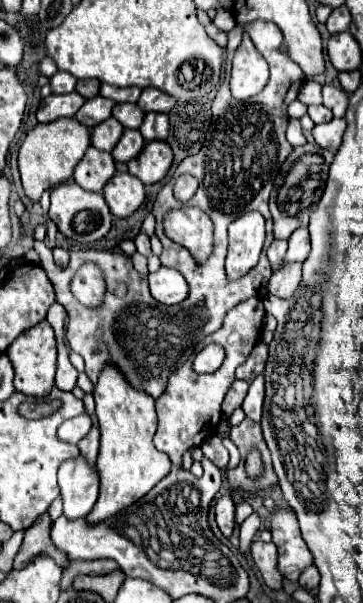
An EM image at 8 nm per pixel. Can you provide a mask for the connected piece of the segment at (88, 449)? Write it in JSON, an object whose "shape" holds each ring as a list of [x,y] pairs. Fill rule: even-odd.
{"shape":[[[93,424],[91,432],[77,446],[81,450],[81,456],[93,466],[97,460],[97,454],[99,454],[99,428]]]}

